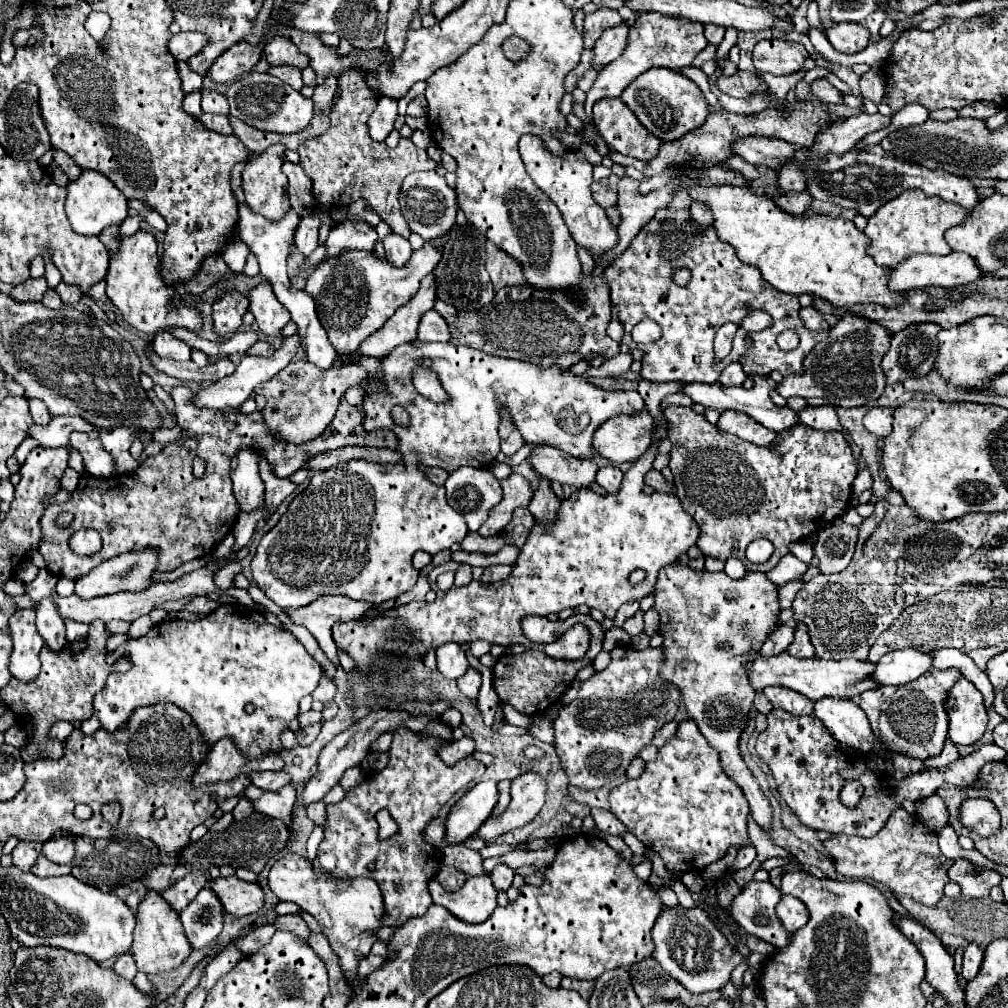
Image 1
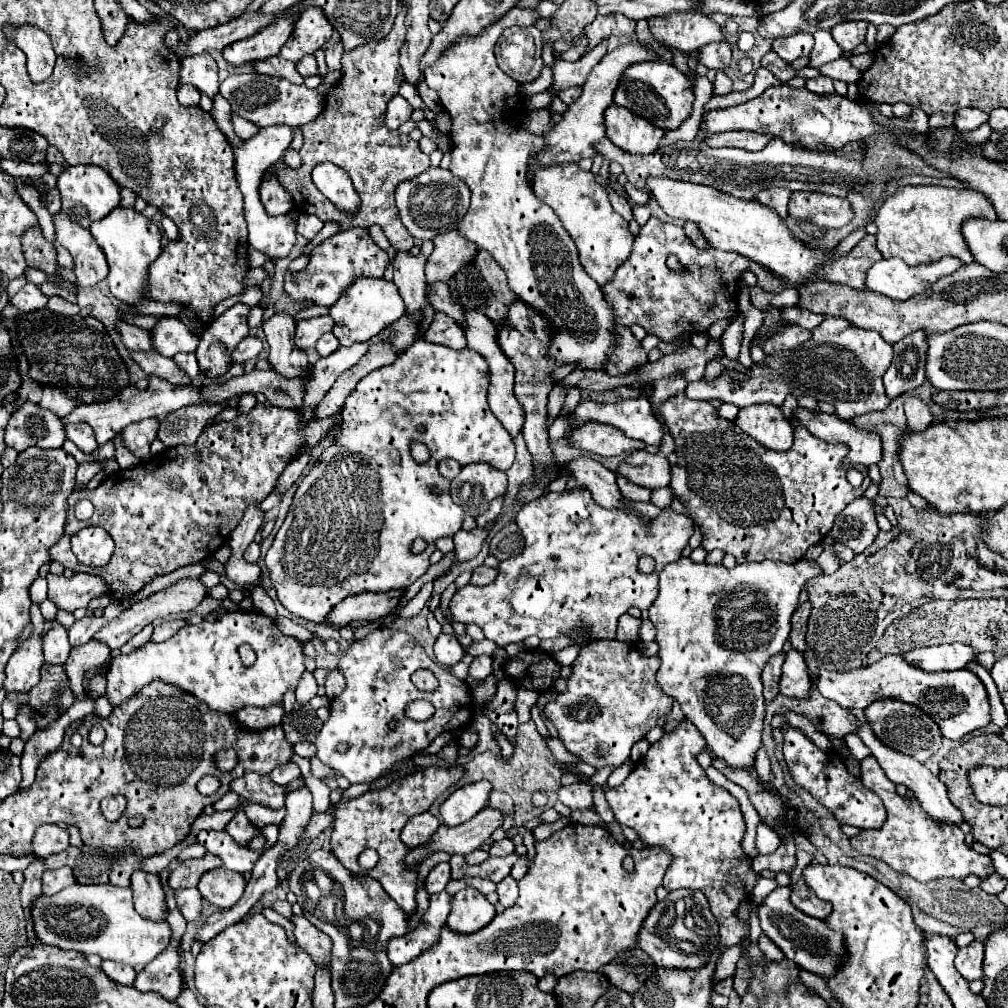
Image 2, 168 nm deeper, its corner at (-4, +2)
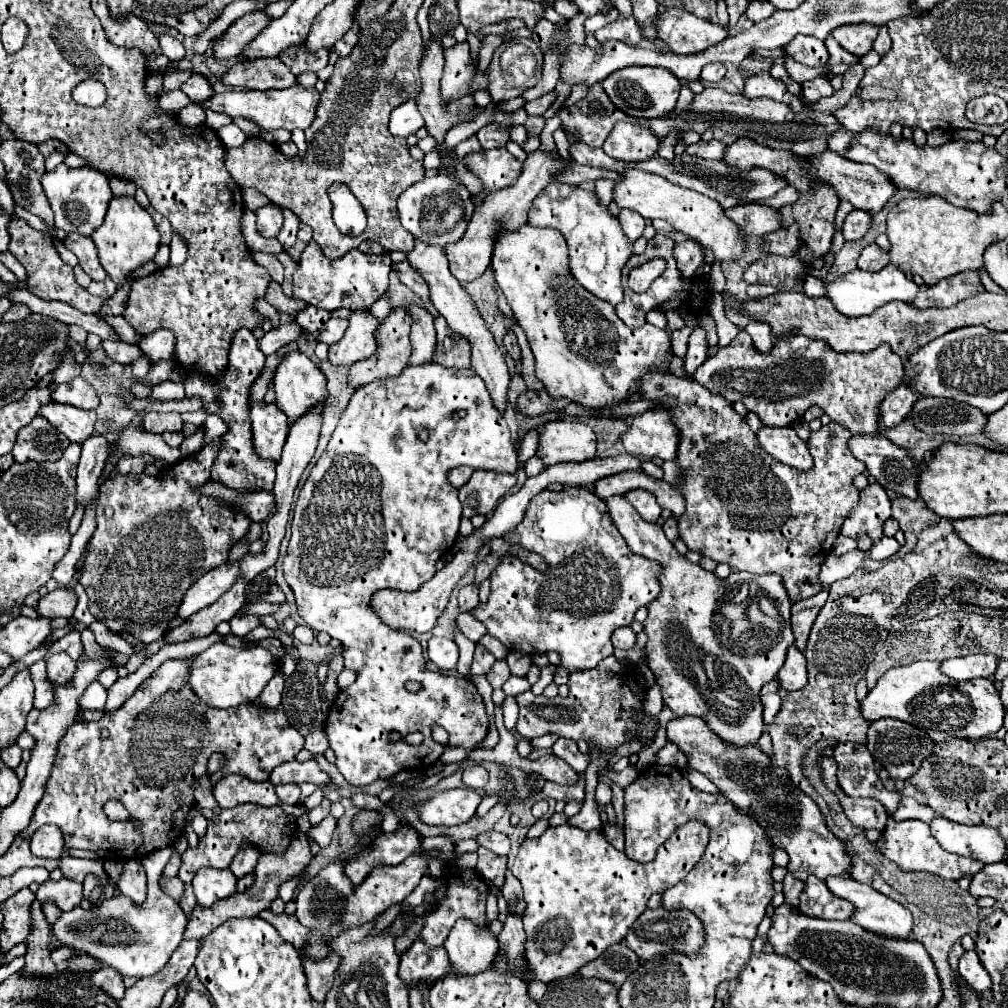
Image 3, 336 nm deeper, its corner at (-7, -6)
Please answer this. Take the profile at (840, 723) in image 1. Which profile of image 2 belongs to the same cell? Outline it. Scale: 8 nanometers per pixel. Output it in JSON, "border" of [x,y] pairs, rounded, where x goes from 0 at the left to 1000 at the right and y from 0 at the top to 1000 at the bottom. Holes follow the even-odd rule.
{"border":[[[858,715],[852,717],[850,729],[852,729],[852,731],[858,735],[858,739],[866,745],[866,751],[872,755],[872,759],[874,759],[874,763],[880,767],[880,771],[882,771],[886,777],[894,777],[894,779],[898,779],[902,785],[906,785],[906,789],[910,791],[912,799],[914,799],[916,805],[922,809],[922,813],[932,814],[932,816],[941,816],[941,818],[951,818],[951,816],[955,816],[953,805],[951,805],[949,801],[945,801],[943,795],[939,793],[939,781],[938,781],[928,769],[924,769],[924,765],[922,765],[916,757],[912,757],[912,755],[908,755],[908,753],[902,753],[900,749],[890,747],[890,745],[878,741],[878,739],[866,729],[864,721],[862,721]]]}

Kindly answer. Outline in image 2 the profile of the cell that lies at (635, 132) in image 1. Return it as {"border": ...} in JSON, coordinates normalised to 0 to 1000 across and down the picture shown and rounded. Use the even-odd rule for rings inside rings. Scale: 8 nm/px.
{"border":[[[614,104],[602,106],[600,126],[606,142],[610,142],[622,152],[634,152],[634,154],[642,154],[650,150],[654,144],[654,138],[660,134],[656,126],[642,122],[638,116]]]}

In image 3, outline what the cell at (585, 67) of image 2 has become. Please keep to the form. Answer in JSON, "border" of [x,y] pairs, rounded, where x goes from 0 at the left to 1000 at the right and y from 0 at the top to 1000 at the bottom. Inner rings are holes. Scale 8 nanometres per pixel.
{"border":[[[546,90],[546,92],[540,92],[538,96],[530,98],[530,100],[524,100],[520,108],[526,114],[538,114],[542,108],[546,108],[550,104],[550,100],[552,100],[552,90]]]}

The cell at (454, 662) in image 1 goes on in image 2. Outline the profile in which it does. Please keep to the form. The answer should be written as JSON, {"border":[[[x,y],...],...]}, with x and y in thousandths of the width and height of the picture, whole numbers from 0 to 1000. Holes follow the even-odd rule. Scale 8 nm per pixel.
{"border":[[[438,628],[430,640],[430,646],[432,646],[432,654],[441,660],[441,662],[447,662],[451,660],[453,656],[459,654],[461,646],[455,638],[455,634],[451,630],[443,630],[443,628]]]}

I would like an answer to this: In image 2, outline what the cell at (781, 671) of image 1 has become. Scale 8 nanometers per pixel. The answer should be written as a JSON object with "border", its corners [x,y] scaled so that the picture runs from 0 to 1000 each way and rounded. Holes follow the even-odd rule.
{"border":[[[880,650],[866,660],[840,666],[840,668],[814,664],[811,682],[818,693],[824,693],[844,705],[858,705],[866,695],[874,695],[874,693],[890,693],[914,701],[920,709],[924,709],[924,713],[928,713],[928,717],[932,717],[934,729],[947,735],[983,717],[979,684],[967,668],[963,668],[961,664],[922,668],[896,656],[896,650]]]}

